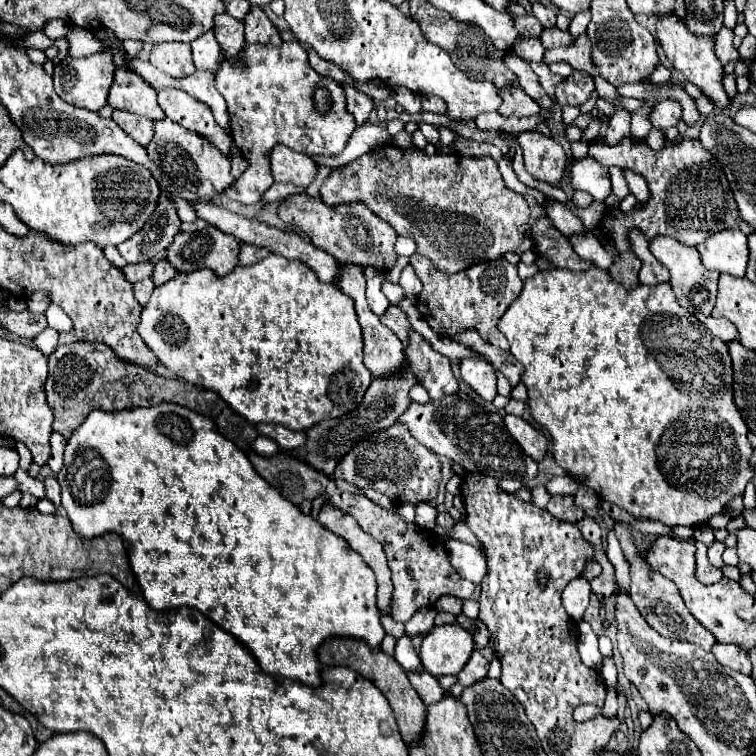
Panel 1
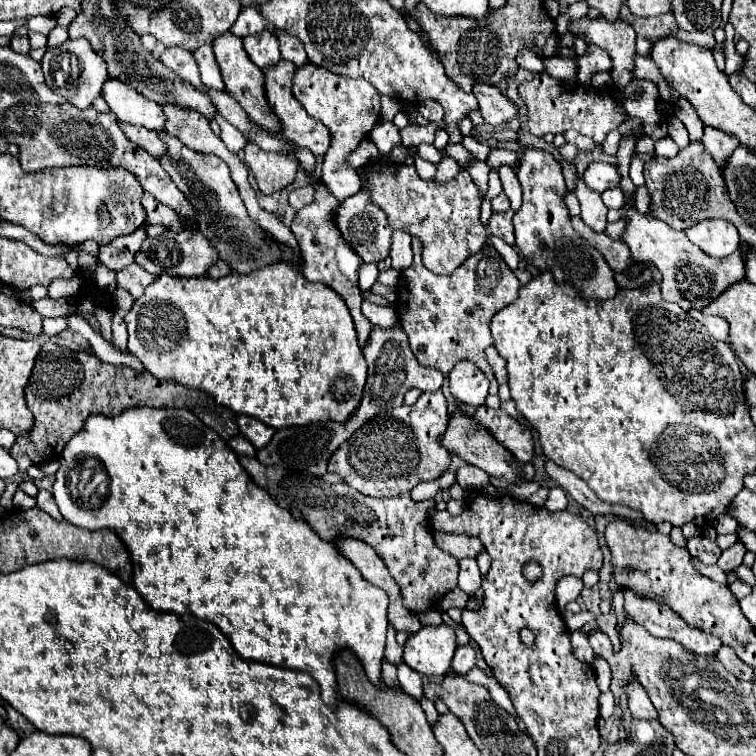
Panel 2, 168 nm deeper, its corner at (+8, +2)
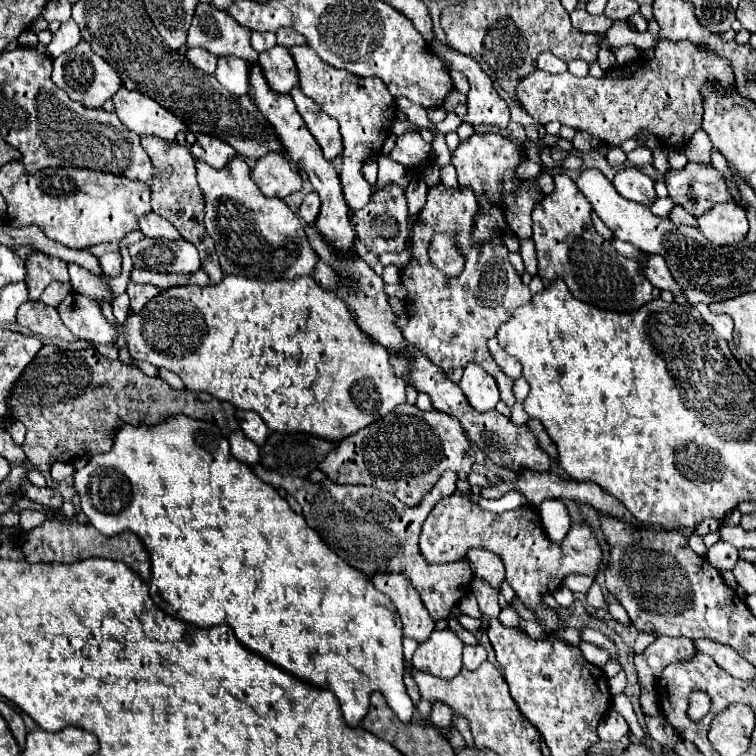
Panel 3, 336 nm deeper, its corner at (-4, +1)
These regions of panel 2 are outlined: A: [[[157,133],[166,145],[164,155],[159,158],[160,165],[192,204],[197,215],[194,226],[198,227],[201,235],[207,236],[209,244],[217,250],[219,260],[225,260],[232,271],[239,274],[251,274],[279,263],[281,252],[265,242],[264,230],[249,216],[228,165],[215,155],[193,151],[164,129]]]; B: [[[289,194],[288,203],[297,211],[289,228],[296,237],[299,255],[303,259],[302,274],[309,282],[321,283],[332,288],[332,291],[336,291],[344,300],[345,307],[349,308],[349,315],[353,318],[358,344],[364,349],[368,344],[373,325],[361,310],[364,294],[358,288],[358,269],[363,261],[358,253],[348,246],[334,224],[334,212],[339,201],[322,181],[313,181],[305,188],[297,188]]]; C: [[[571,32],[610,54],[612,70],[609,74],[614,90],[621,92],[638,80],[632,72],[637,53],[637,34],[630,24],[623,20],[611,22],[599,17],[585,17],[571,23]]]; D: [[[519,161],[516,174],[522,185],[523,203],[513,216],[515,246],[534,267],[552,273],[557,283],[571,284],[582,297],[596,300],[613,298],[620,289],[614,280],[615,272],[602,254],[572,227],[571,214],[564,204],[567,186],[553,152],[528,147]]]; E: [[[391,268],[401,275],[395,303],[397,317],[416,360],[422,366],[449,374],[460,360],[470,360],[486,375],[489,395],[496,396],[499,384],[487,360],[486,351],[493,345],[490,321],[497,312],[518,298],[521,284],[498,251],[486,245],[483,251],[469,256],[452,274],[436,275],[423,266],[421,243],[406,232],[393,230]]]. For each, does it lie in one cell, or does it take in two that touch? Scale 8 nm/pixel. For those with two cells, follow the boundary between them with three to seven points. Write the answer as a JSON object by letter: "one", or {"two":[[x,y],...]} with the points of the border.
{"A":"one","B":{"two":[[312,183],[315,188],[314,199],[311,203],[296,210]]},"C":"one","D":"one","E":{"two":[[412,237],[410,241],[412,261],[401,275]]}}

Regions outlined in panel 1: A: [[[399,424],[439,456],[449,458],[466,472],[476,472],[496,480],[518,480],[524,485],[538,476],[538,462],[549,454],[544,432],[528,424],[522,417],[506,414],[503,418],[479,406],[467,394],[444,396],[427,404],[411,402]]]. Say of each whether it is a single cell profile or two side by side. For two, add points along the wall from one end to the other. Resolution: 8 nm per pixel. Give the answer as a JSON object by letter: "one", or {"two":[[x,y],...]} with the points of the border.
{"A":{"two":[[503,418],[503,425],[519,447],[537,462]]}}

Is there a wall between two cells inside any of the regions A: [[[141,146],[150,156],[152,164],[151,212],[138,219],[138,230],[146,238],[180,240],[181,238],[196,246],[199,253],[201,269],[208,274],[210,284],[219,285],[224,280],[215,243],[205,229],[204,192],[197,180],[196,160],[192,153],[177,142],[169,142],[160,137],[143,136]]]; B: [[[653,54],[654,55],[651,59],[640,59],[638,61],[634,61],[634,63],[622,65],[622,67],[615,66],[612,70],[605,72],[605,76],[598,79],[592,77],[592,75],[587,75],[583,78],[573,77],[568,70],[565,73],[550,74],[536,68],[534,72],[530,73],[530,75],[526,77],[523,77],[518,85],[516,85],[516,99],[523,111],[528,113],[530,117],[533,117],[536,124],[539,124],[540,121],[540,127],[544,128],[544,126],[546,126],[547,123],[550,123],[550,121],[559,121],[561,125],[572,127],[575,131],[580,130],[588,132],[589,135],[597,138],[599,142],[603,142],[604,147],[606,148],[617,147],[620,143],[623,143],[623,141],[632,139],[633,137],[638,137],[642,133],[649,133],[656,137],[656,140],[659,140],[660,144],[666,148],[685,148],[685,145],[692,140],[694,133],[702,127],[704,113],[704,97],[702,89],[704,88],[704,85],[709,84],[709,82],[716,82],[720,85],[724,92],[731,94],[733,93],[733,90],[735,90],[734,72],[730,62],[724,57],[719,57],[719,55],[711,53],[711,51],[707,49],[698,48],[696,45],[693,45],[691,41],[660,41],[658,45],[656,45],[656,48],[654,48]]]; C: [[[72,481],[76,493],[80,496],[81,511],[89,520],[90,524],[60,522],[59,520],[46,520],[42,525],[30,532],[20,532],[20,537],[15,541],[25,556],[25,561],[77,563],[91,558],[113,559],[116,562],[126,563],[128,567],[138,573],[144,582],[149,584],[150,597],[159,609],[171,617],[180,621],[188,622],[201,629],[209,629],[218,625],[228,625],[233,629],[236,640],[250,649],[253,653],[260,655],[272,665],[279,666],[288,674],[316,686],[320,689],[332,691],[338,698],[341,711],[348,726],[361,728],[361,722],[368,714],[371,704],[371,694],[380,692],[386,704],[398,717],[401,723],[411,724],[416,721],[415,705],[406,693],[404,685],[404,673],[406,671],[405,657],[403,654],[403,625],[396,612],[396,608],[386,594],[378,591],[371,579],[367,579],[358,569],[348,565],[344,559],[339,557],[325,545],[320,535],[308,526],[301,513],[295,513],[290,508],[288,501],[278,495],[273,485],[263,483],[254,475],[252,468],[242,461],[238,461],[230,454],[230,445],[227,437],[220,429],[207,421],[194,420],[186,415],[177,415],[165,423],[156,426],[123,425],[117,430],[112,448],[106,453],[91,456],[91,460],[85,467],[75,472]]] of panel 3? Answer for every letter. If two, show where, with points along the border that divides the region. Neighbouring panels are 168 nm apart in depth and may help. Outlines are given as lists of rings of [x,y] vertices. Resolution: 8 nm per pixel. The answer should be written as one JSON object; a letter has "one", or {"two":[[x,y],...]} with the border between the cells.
{"A":{"two":[[151,212],[153,211],[163,216],[179,232],[181,237]]},"B":"one","C":{"two":[[90,524],[104,535],[113,535],[123,530],[133,532],[149,555],[149,583]]}}

